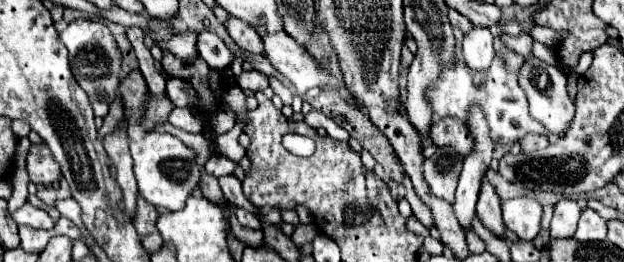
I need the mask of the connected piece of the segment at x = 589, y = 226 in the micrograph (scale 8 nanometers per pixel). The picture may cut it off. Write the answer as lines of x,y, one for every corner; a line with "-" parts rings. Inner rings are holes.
583,209
579,227
573,235
575,241
603,241
607,237
607,221
601,219
593,209

